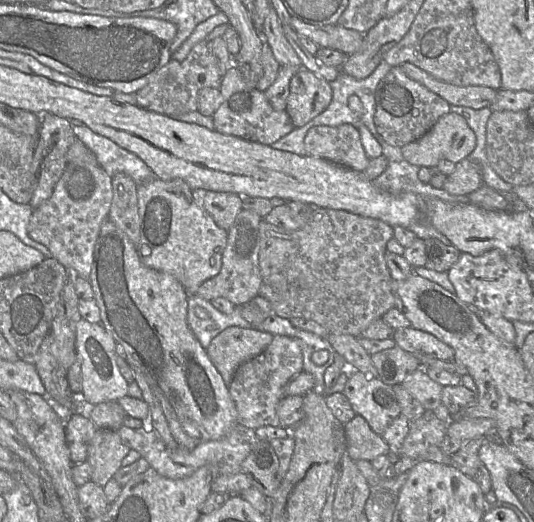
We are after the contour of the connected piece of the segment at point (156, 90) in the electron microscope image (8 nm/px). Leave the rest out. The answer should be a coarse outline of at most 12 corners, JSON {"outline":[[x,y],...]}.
{"outline":[[217,26],[184,61],[172,59],[136,92],[137,106],[169,117],[198,111],[219,89]]}

